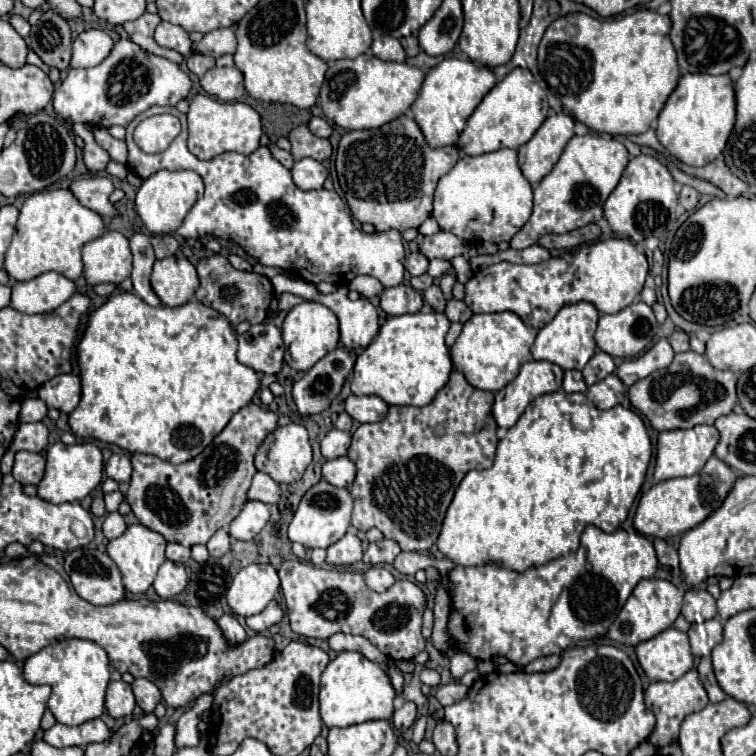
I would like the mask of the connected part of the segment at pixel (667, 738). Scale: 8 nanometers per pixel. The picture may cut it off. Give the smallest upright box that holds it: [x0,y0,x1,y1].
[645,670,709,746]

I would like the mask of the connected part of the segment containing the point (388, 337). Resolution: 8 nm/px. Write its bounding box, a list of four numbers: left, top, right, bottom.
[351,312,451,406]

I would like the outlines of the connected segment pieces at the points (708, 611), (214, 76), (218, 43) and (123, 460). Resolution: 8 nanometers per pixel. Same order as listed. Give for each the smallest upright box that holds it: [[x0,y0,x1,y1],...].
[[681,588,717,622],[201,66,245,102],[197,28,237,58],[105,454,133,482]]

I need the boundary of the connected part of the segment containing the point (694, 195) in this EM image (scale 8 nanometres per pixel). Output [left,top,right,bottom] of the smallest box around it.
[679,186,699,212]

